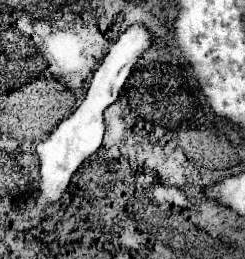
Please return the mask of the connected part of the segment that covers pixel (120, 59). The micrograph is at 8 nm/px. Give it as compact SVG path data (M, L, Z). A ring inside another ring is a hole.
M136 24L132 28L128 28L116 44L112 44L112 48L108 50L106 58L102 60L100 68L96 70L92 82L90 82L90 88L86 92L86 98L84 102L76 108L76 112L62 120L56 130L44 140L38 144L36 148L36 154L40 158L40 184L38 184L38 196L34 200L34 204L42 210L46 210L48 206L52 206L54 202L58 202L62 198L62 194L66 192L70 180L72 180L72 174L78 170L78 166L88 158L92 156L100 144L102 144L102 136L104 136L104 120L102 120L102 112L114 104L120 96L120 90L126 82L126 78L130 76L130 70L132 66L138 62L138 58L150 48L150 36L148 36L148 30L146 26L142 24Z

